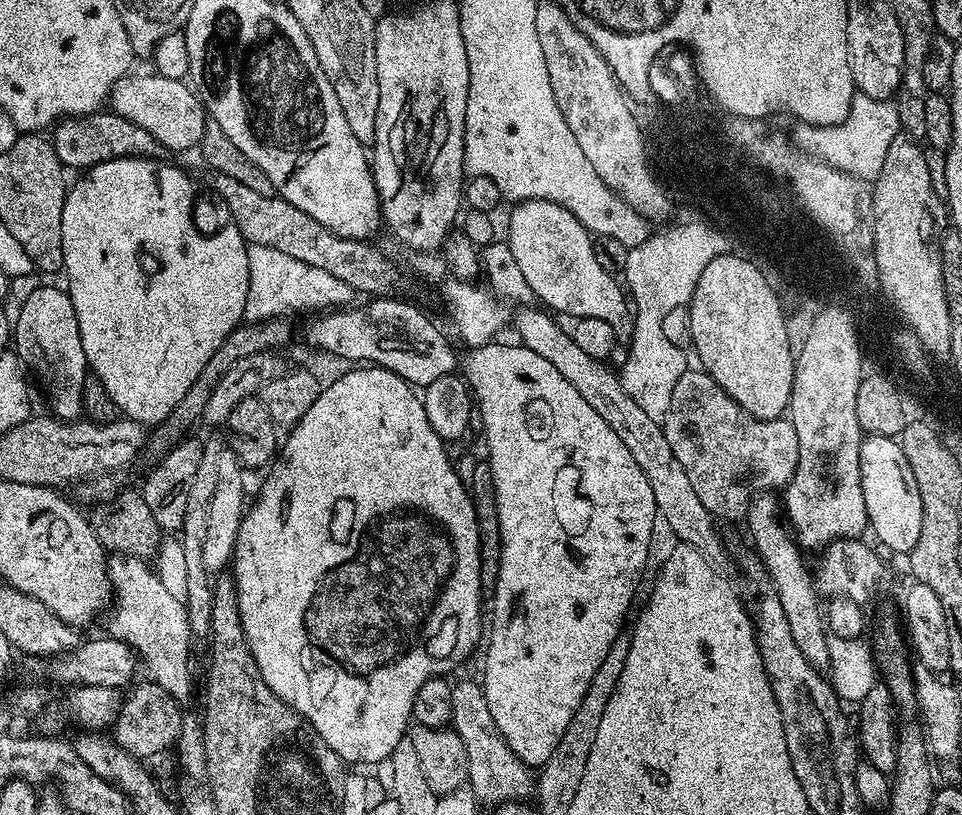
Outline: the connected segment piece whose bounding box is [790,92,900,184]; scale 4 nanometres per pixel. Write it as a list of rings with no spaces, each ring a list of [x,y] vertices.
[[[858,92],[853,95],[847,116],[840,124],[795,126],[790,138],[801,152],[870,184],[881,174],[884,150],[892,134],[900,131],[900,119],[893,101],[874,99]]]

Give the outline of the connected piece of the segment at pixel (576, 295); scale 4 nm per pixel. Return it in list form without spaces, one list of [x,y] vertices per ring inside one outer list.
[[[549,200],[519,201],[508,220],[508,237],[506,243],[511,248],[518,268],[527,282],[531,293],[538,296],[551,311],[558,311],[573,319],[582,317],[599,318],[614,326],[616,341],[619,345],[626,346],[632,339],[633,321],[630,318],[630,306],[623,290],[618,286],[617,280],[610,272],[603,270],[595,261],[591,233],[574,218],[568,210]]]

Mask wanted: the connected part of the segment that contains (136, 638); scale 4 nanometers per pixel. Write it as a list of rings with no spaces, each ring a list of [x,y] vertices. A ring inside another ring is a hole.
[[[113,555],[108,560],[108,577],[112,580],[114,593],[114,609],[116,613],[108,620],[107,635],[114,640],[123,640],[129,648],[133,649],[144,664],[148,667],[151,683],[162,686],[166,694],[170,694],[176,700],[187,701],[186,698],[192,692],[192,630],[185,603],[174,598],[166,590],[157,573],[147,568],[148,564],[143,559],[134,556]]]

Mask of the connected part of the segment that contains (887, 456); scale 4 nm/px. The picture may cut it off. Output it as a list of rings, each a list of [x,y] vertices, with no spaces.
[[[865,435],[860,442],[860,473],[862,494],[871,535],[876,535],[892,552],[911,552],[922,531],[922,497],[918,495],[918,481],[910,471],[910,462],[902,454],[899,439],[891,436]]]

